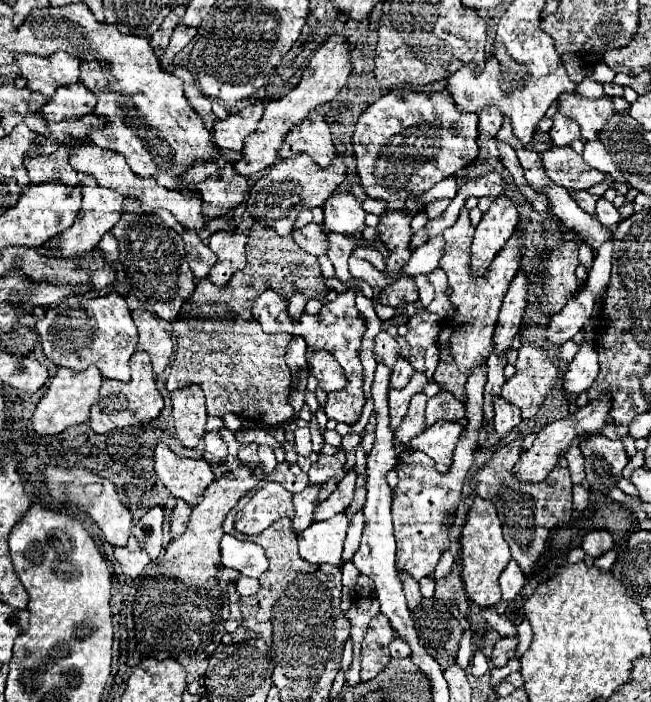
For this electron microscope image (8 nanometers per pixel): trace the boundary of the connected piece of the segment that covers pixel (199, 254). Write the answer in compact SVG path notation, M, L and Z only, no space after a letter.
M155 209L155 211L151 211L151 215L161 217L163 223L167 223L167 227L175 229L175 231L183 237L183 241L185 241L185 251L187 251L187 261L189 261L191 271L193 271L195 277L199 277L199 279L207 277L207 273L209 273L209 269L213 267L213 263L217 261L217 257L215 257L215 253L199 239L199 235L197 235L195 231L191 231L191 229L181 227L169 211Z

